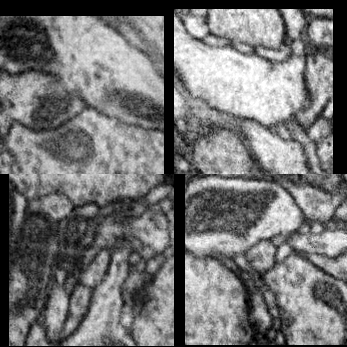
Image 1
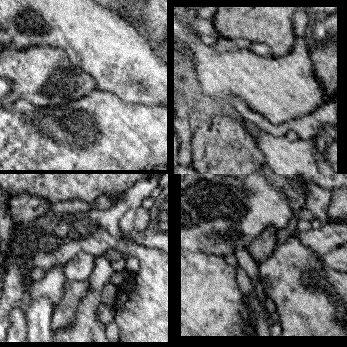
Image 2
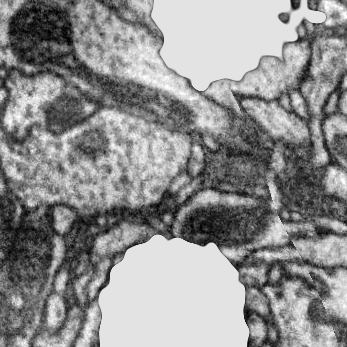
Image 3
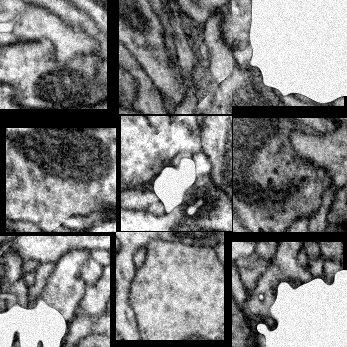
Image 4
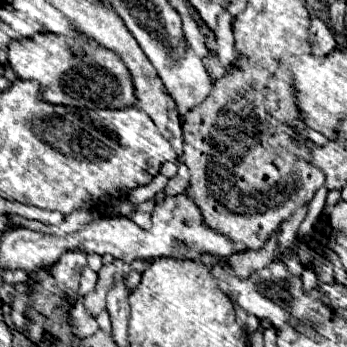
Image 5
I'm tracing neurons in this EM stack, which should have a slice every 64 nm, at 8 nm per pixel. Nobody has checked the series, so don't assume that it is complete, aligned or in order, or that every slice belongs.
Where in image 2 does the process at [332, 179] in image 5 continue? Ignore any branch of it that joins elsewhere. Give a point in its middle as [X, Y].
[296, 167]

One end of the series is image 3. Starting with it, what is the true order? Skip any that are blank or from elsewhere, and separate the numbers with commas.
3, 1, 2, 4, 5

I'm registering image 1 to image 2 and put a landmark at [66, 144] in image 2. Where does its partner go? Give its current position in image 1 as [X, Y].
[63, 164]

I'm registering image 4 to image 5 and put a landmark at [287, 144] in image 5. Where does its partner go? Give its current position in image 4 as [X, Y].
[299, 136]

